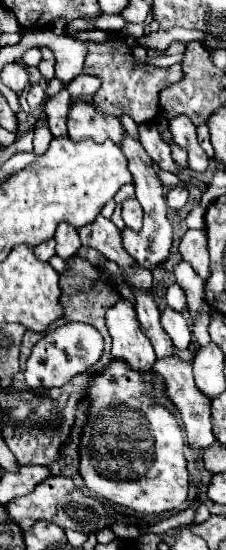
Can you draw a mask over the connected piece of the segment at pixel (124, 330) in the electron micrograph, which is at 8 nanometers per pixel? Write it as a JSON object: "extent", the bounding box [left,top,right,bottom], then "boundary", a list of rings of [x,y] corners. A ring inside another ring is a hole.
{"extent":[107,297,155,371],"boundary":[[[121,297],[107,311],[107,329],[113,337],[111,355],[127,361],[137,371],[151,371],[155,351],[137,323],[137,313],[131,301]]]}

